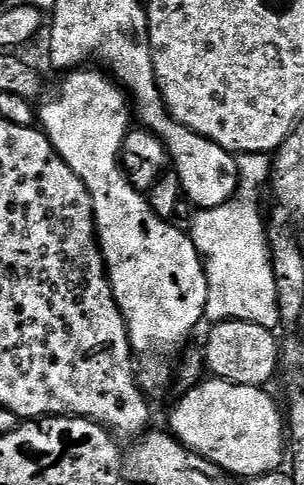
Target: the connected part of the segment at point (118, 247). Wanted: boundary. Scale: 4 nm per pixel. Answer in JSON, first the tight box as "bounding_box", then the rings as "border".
{"bounding_box":[37,70,207,356],"border":[[[71,70],[66,73],[67,76],[63,80],[63,85],[59,88],[59,97],[56,100],[48,102],[44,108],[40,107],[37,112],[37,120],[41,125],[42,131],[46,132],[51,145],[57,150],[57,154],[62,158],[68,166],[73,170],[73,174],[77,174],[81,178],[81,182],[85,182],[85,186],[91,195],[93,202],[93,210],[95,211],[95,226],[99,237],[99,248],[103,251],[103,262],[105,265],[105,275],[107,281],[111,284],[111,289],[115,295],[117,306],[123,312],[123,317],[127,323],[127,333],[131,339],[132,349],[136,353],[139,352],[143,356],[151,356],[158,350],[159,344],[164,344],[167,348],[175,348],[178,344],[183,344],[187,340],[187,335],[198,326],[204,323],[205,313],[207,311],[207,269],[203,266],[203,257],[199,255],[195,248],[190,235],[183,228],[176,226],[174,223],[162,220],[156,212],[151,211],[151,205],[148,197],[142,192],[136,192],[135,188],[127,180],[127,173],[123,170],[121,163],[121,153],[123,143],[127,138],[127,133],[133,128],[133,108],[129,103],[129,97],[122,87],[106,71],[95,70],[99,72],[87,72],[91,70]]]}

